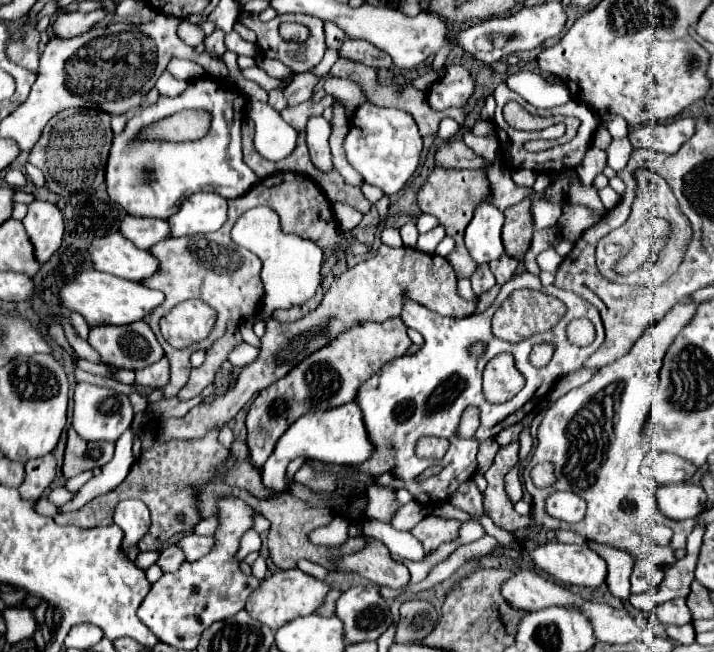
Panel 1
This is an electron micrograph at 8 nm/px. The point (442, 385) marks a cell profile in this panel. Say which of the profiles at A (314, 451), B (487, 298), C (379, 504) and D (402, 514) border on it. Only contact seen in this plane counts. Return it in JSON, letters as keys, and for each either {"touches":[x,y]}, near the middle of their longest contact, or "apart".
{"A":{"touches":[368,438]},"B":{"touches":[493,302]},"C":{"touches":[384,487]},"D":{"touches":[420,504]}}

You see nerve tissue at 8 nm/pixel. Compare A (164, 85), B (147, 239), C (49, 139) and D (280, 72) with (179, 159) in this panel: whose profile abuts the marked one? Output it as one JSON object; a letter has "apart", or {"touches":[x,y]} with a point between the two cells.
{"A":{"touches":[175,96]},"B":{"touches":[147,217]},"C":{"touches":[106,159]},"D":"apart"}

